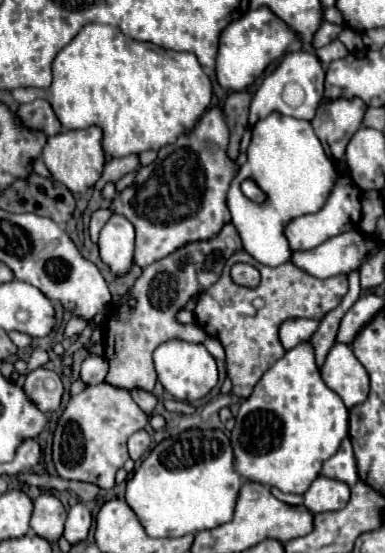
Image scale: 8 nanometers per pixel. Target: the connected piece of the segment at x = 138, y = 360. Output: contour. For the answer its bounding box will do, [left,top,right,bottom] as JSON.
[104,224,242,390]

